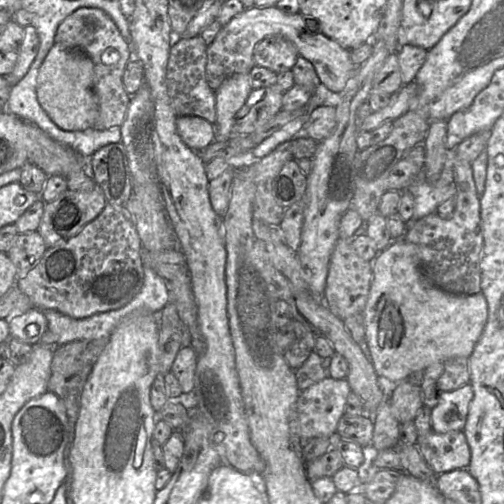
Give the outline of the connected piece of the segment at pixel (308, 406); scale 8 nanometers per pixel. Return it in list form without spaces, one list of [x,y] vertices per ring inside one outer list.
[[[331,377],[300,392],[296,413],[301,439],[335,439],[338,423],[345,413],[346,401],[351,392],[346,379],[335,380]]]

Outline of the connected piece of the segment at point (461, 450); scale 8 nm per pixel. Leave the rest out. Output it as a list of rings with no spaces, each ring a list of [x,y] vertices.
[[[450,431],[418,437],[417,447],[428,466],[437,474],[467,469],[471,452],[463,431]]]

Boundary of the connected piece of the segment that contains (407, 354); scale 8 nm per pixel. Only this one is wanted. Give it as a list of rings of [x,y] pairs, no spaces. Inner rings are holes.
[[[402,239],[394,240],[384,251],[379,252],[372,262],[372,282],[370,295],[365,306],[363,317],[366,330],[366,350],[371,356],[372,365],[379,378],[387,385],[395,385],[407,378],[416,371],[425,371],[429,366],[450,358],[463,357],[469,358],[478,342],[488,317],[488,305],[481,292],[472,295],[456,295],[448,293],[433,284],[423,273],[419,261],[417,250],[414,244]]]

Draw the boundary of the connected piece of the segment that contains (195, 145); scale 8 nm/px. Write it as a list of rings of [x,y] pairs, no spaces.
[[[179,116],[176,129],[181,140],[196,152],[203,151],[215,140],[215,125],[197,116]]]

